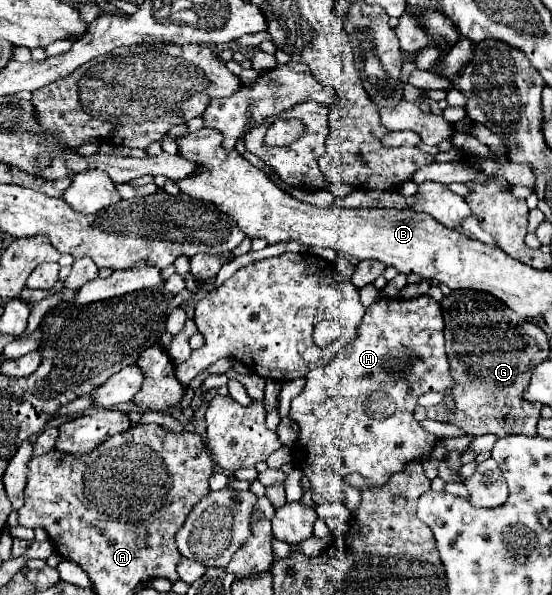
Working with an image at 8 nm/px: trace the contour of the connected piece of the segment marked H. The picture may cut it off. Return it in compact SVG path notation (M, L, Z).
M422 295L422 297L416 297L416 299L380 299L378 303L370 305L366 315L362 317L360 325L358 325L358 335L352 343L344 345L336 355L334 359L324 365L324 367L318 367L318 369L312 369L308 375L306 375L306 387L304 391L292 401L292 409L290 409L290 417L298 423L300 427L300 435L298 435L298 441L294 443L294 463L302 469L302 473L308 477L308 481L312 483L312 499L316 505L322 505L322 503L334 503L334 501L340 501L344 497L344 487L342 487L342 481L348 473L360 473L364 475L368 481L376 483L376 485L384 485L394 473L402 471L408 463L416 461L418 457L422 457L422 453L426 451L432 451L432 447L436 445L436 435L432 433L426 433L422 429L422 425L414 419L414 407L418 405L418 397L428 393L428 391L448 391L454 387L454 379L450 375L450 365L448 365L448 357L446 357L446 351L444 351L444 319L442 319L442 307L438 301L434 301L430 295Z

